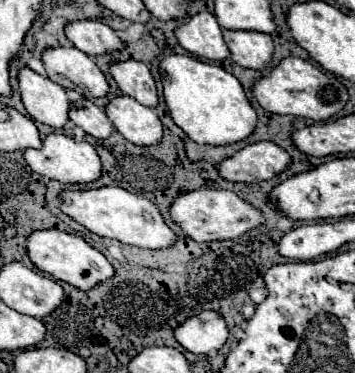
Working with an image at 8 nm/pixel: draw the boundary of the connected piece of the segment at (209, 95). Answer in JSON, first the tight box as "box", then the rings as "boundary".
{"box":[161,55,257,145],"boundary":[[[171,55],[161,63],[161,69],[167,75],[163,93],[171,117],[195,143],[227,145],[243,141],[255,131],[257,113],[251,107],[239,79],[223,67],[187,55]]]}

